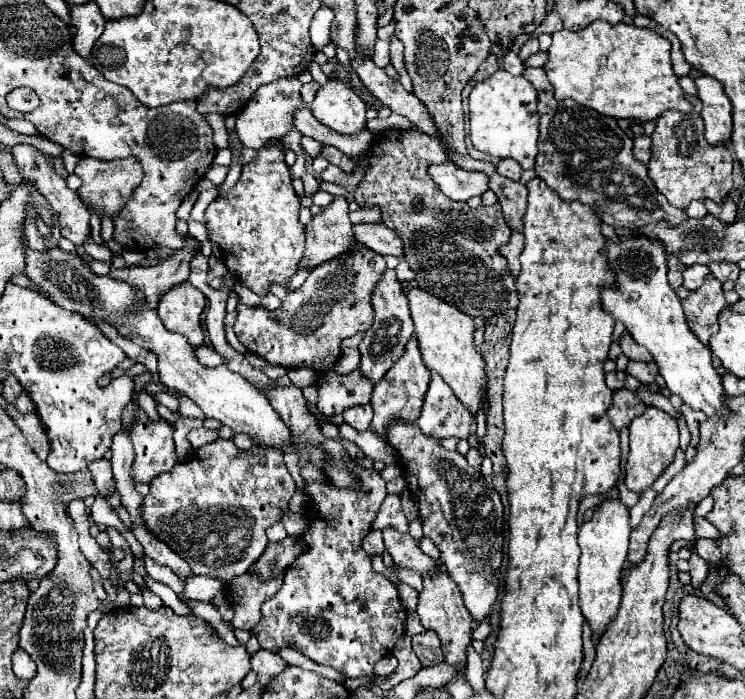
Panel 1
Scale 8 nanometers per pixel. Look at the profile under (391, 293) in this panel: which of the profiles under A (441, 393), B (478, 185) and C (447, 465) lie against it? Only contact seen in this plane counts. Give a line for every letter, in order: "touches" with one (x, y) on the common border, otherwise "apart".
A: apart
B: apart
C: apart

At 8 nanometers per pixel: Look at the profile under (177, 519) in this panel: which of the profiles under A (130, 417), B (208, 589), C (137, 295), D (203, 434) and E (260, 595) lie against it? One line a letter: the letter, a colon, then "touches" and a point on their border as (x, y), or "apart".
A: touches (164, 472)
B: touches (212, 576)
C: touches (271, 446)
D: touches (207, 444)
E: touches (237, 576)

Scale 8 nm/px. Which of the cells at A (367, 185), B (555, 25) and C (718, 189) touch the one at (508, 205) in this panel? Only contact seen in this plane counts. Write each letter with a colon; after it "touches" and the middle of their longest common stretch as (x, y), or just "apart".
A: touches (503, 216)
B: apart
C: apart

